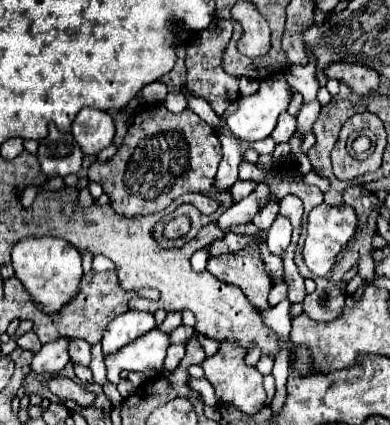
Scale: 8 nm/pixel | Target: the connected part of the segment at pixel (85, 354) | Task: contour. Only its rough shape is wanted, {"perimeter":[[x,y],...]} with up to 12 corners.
{"perimeter":[[82,339],[68,341],[74,363],[90,363],[90,345]]}

